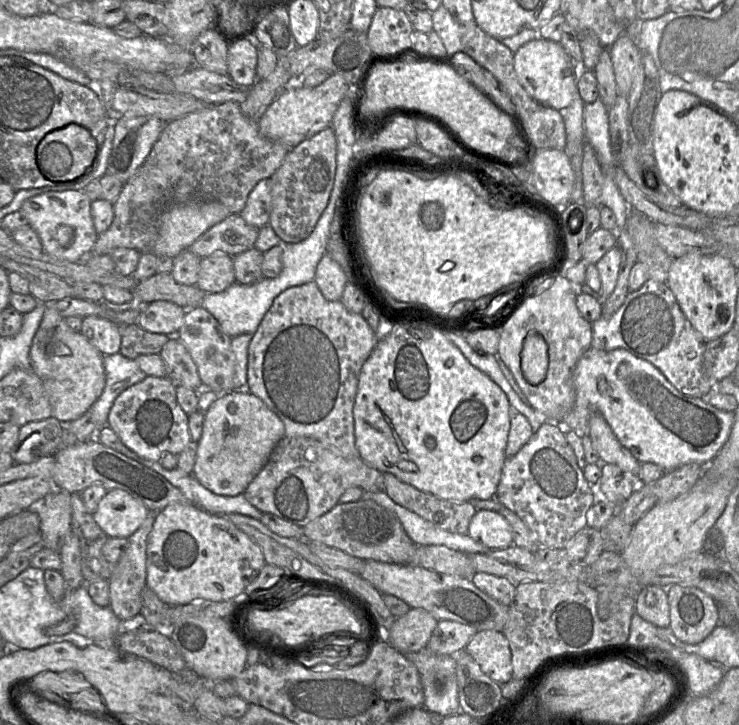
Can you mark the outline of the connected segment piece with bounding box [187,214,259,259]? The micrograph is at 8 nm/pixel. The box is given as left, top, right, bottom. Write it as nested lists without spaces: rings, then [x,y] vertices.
[[[230,214],[203,233],[187,250],[201,259],[215,252],[236,257],[254,247],[258,234],[259,229],[247,224],[239,214]]]

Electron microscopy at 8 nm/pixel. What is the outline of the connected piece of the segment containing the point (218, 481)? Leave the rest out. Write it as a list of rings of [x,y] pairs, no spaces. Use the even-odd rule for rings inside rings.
[[[246,389],[219,394],[218,399],[204,413],[201,438],[194,445],[192,476],[214,494],[243,494],[283,437],[283,422],[260,398]]]

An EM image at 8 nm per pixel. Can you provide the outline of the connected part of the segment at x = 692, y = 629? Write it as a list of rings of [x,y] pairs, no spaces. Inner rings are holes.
[[[674,584],[666,591],[673,634],[686,644],[702,642],[718,624],[718,604],[695,587]]]

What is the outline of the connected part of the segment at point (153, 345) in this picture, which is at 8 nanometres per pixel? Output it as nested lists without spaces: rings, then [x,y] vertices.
[[[118,325],[120,327],[121,347],[119,353],[135,360],[140,355],[159,354],[170,339],[163,334],[155,334],[142,329],[139,325]]]

